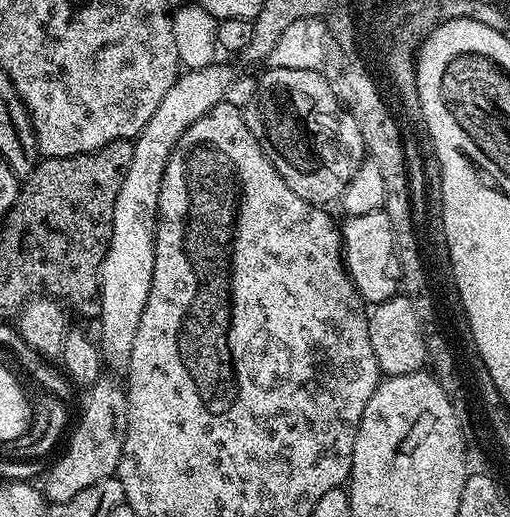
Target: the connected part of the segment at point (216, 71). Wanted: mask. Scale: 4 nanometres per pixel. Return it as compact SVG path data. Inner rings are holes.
M214 61L203 68L186 70L178 74L175 85L167 89L163 101L159 101L159 109L151 113L151 121L143 125L143 129L132 140L133 152L131 153L131 165L127 165L127 173L123 177L123 185L119 185L119 197L115 197L115 209L113 210L113 228L109 238L109 248L101 262L99 272L99 302L101 305L101 358L104 366L113 371L128 372L131 361L131 345L135 345L135 332L139 329L139 317L143 317L143 309L147 305L147 297L153 280L155 267L155 253L153 240L155 238L155 218L157 215L157 201L161 196L161 181L165 172L165 165L169 160L169 154L173 152L173 146L183 137L183 133L192 123L199 121L211 110L215 104L222 102L231 81L235 77L227 64Z

